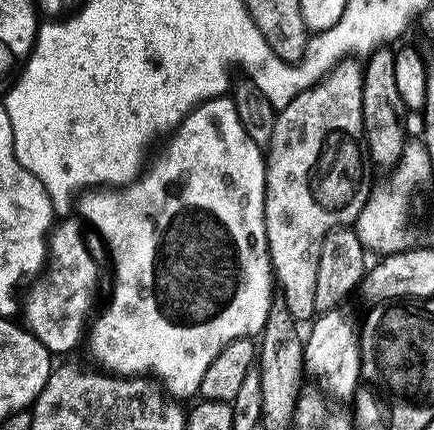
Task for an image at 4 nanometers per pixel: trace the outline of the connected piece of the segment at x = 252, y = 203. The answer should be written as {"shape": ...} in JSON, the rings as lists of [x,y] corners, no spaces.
{"shape":[[[233,99],[203,100],[197,108],[191,108],[177,122],[173,131],[175,132],[171,134],[166,149],[155,158],[154,165],[142,177],[139,175],[121,186],[102,186],[97,190],[83,191],[77,197],[76,208],[82,211],[83,218],[102,235],[102,240],[106,243],[107,250],[110,251],[110,260],[114,263],[114,297],[111,298],[106,313],[99,318],[96,324],[91,323],[88,328],[91,358],[98,363],[95,365],[99,369],[115,376],[138,378],[143,374],[149,374],[161,385],[167,397],[183,402],[182,400],[188,399],[189,396],[192,398],[198,396],[200,378],[204,378],[204,370],[208,370],[212,358],[216,358],[216,354],[220,354],[220,350],[224,350],[224,346],[228,346],[228,342],[254,338],[261,333],[262,327],[266,325],[268,310],[272,303],[272,295],[270,296],[272,263],[270,250],[266,246],[266,161],[264,152],[256,141],[248,138]]]}

